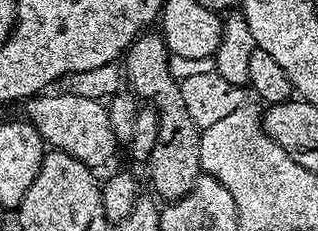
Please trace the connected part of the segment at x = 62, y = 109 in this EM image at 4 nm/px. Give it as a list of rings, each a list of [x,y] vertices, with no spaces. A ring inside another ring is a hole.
[[[56,92],[53,96],[41,94],[27,101],[26,119],[38,130],[49,149],[64,152],[78,158],[86,167],[100,170],[100,167],[116,152],[118,141],[114,130],[110,130],[108,109],[92,96],[79,96],[76,92]]]

